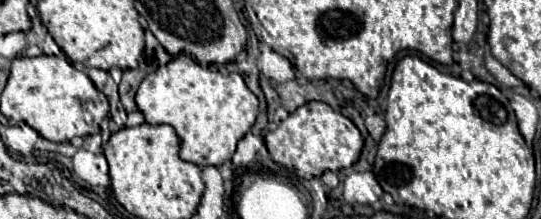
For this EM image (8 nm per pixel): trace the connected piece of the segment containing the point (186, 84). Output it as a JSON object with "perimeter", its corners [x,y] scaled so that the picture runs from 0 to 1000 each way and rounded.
{"perimeter":[[[346,247],[272,338],[250,429],[250,466],[272,566],[312,566],[323,584],[335,639],[335,731],[357,740],[368,767],[383,749],[409,758],[423,731],[479,511],[475,438],[453,393],[442,338],[412,347],[409,329],[368,301]]]}

